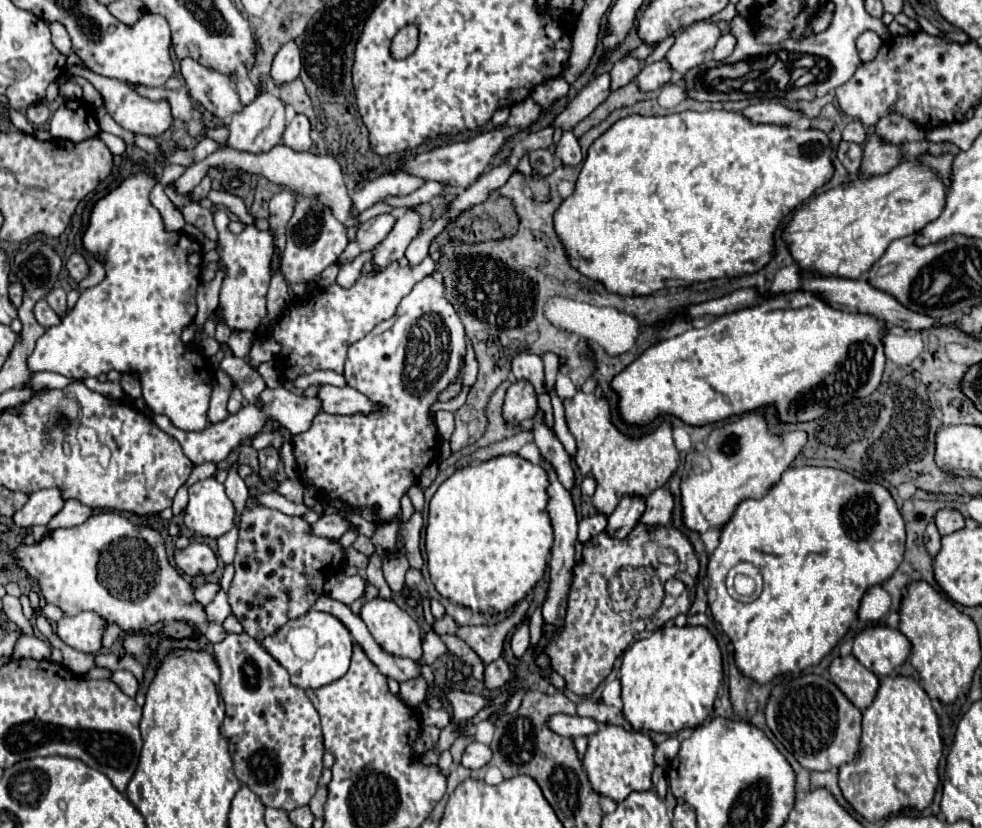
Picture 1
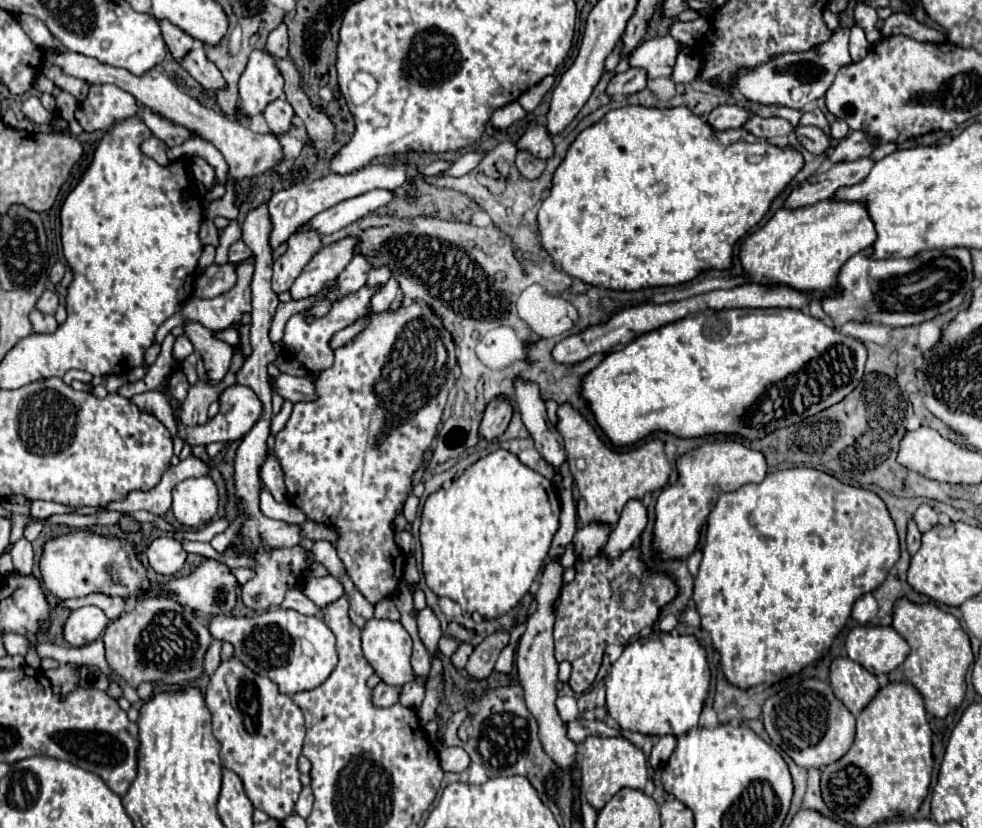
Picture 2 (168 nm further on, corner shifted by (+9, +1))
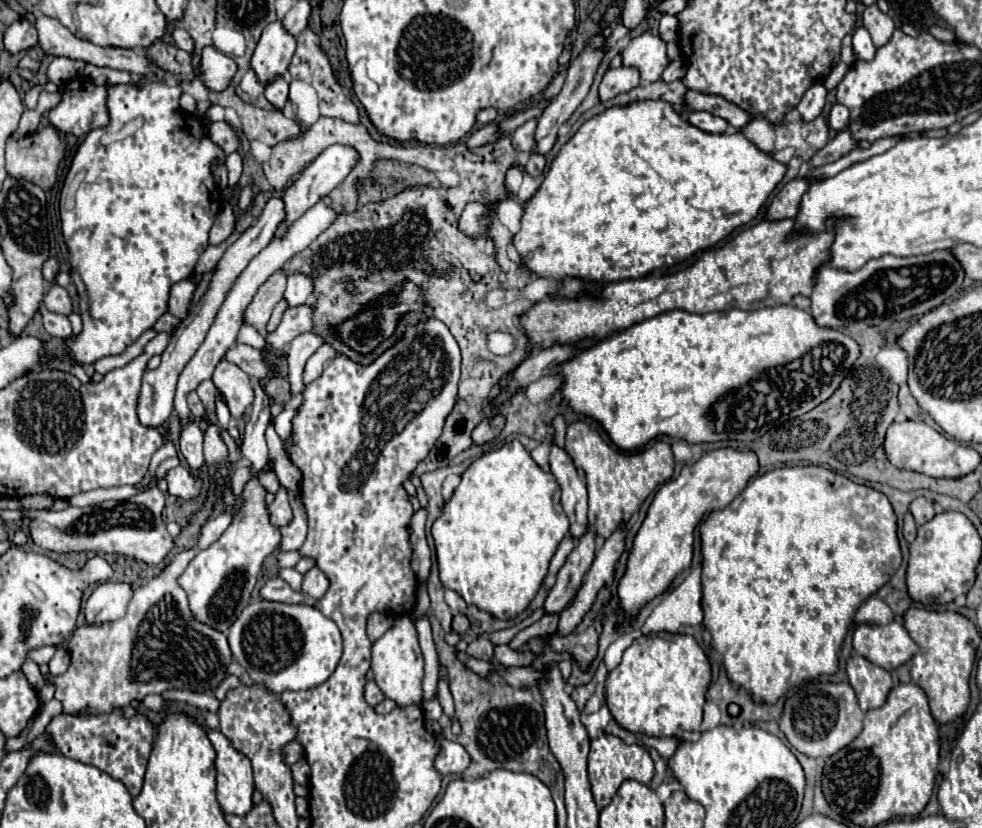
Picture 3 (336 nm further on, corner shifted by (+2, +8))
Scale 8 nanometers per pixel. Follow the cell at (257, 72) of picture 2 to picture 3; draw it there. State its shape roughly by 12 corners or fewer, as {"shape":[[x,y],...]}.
{"shape":[[278,19],[262,31],[252,69],[266,85],[290,65],[296,37]]}

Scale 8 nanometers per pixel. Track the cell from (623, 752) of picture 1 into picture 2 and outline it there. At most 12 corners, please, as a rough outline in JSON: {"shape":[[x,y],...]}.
{"shape":[[587,736],[579,768],[601,810],[621,788],[641,790],[647,758],[625,736]]}

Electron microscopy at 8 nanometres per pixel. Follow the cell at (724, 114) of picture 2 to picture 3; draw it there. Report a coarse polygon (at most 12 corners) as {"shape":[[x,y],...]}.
{"shape":[[706,111],[690,113],[688,123],[706,133],[724,133],[728,123]]}

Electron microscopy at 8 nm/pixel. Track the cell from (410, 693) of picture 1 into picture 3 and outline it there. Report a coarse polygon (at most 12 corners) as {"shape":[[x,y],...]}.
{"shape":[[374,681],[364,687],[364,699],[372,707],[384,701]]}

